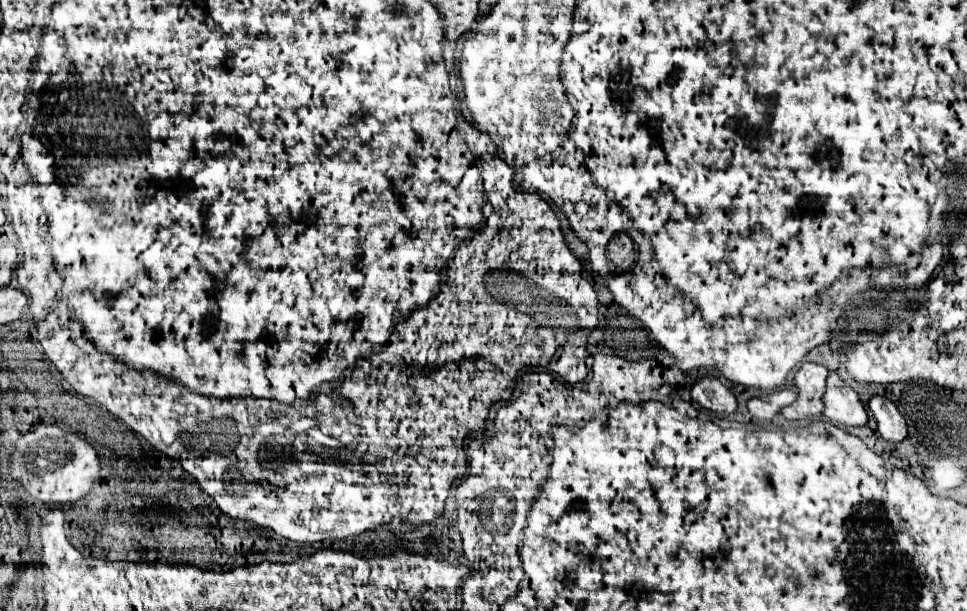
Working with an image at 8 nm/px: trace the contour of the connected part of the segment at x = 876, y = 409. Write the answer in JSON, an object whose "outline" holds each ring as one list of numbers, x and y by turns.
{"outline":[[871,397,869,409,871,409,873,417,877,419,879,433,881,433,881,437,885,441,899,443,899,441,903,441,907,437,907,423,905,423,903,415,897,411,897,407,889,399]]}

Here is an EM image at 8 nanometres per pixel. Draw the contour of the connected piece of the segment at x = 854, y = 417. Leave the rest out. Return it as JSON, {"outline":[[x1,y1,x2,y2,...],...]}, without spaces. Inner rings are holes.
{"outline":[[833,371,829,373,829,379,827,379,823,405,825,405,823,415,831,423,839,423,839,425,865,425,867,423,867,411,863,403,859,401,857,393]]}

